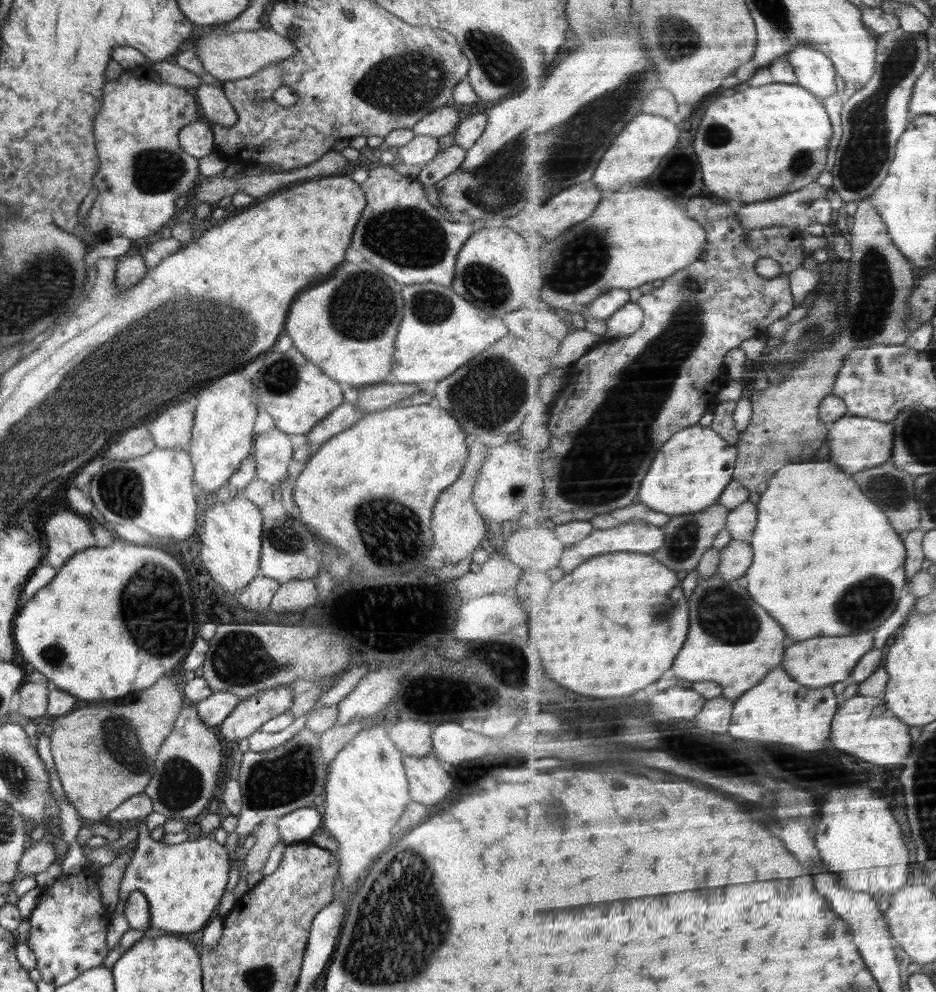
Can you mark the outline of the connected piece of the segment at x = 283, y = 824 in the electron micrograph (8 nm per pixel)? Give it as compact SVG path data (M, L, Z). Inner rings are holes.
M316 807L297 808L288 814L274 819L275 825L278 827L279 835L287 846L292 843L307 842L308 839L315 833L321 830L322 812Z

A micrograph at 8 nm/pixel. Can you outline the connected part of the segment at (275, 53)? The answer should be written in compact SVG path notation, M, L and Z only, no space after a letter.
M264 26L258 30L241 30L236 32L213 30L200 36L195 43L195 53L200 59L204 71L214 76L218 81L236 81L254 75L262 68L270 68L284 61L297 51L293 38L276 34Z

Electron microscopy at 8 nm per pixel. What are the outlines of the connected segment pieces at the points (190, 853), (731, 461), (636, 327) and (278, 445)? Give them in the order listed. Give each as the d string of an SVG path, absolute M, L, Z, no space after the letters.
M140 830L140 838L136 842L120 881L118 897L125 901L131 892L139 890L149 904L151 928L160 928L176 936L204 929L226 892L230 863L225 847L215 838L162 844L150 838L146 830Z
M711 426L685 427L674 435L657 454L653 468L643 482L640 500L654 510L674 516L703 512L723 498L735 479L739 448Z
M629 302L608 320L609 332L605 334L610 339L620 340L636 334L645 323L645 310L638 302Z
M276 427L258 433L252 453L257 468L255 476L279 488L279 484L288 476L288 464L293 454L290 435Z

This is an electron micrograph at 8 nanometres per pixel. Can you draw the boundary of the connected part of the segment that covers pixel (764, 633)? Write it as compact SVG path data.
M718 572L712 579L706 581L699 580L698 585L691 597L692 629L689 641L685 648L681 650L675 662L673 670L678 674L678 679L688 680L688 682L714 681L724 687L723 696L731 701L737 701L745 696L749 690L765 680L775 668L778 668L785 661L786 638L789 634L778 620L770 616L770 612L760 606L750 594L747 576L738 581L724 581Z

